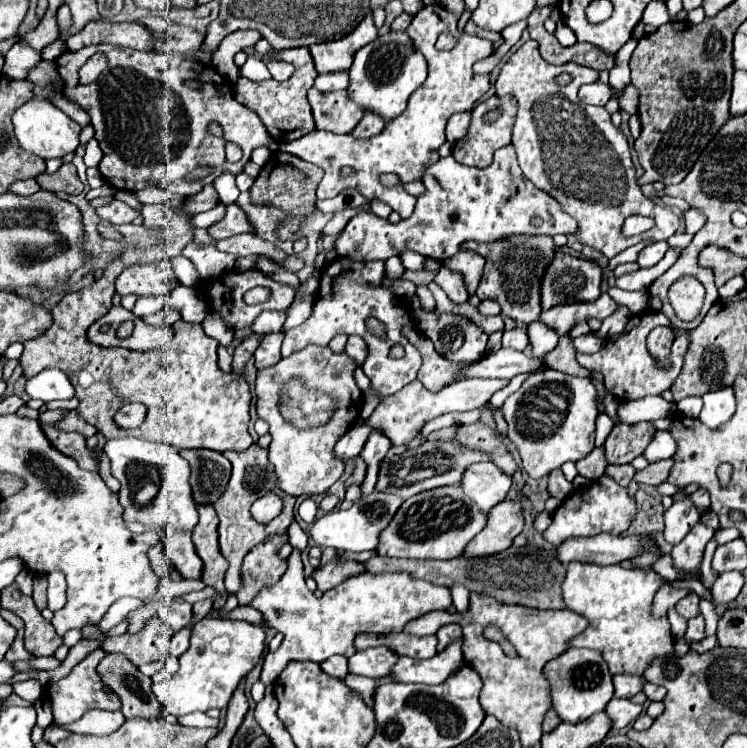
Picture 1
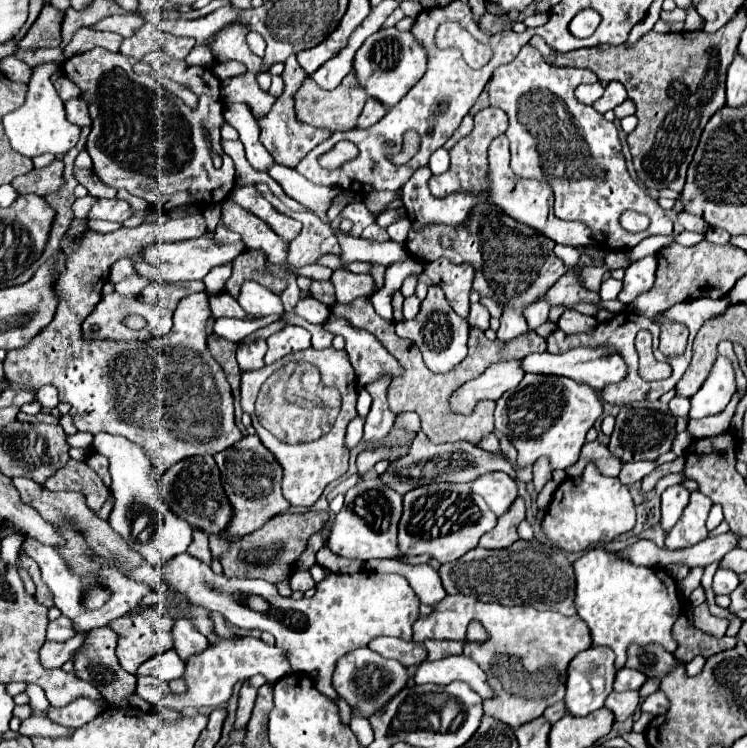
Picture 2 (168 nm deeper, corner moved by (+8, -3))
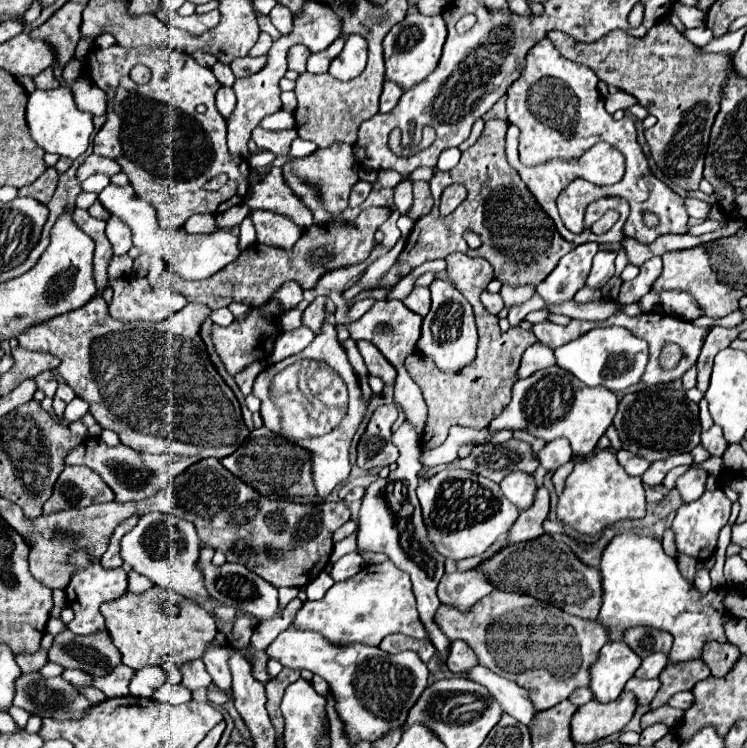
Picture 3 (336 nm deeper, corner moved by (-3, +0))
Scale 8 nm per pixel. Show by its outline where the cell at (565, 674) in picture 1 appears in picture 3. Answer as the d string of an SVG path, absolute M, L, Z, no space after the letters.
M610 641L602 647L596 665L592 667L592 681L590 689L594 699L600 703L614 701L626 681L636 673L642 659L624 643L624 641Z

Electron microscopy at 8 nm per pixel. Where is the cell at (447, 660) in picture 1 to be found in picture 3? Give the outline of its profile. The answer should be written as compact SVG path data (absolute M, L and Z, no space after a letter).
M476 665L474 671L468 673L468 679L484 685L498 699L504 713L512 715L514 719L518 719L524 725L528 725L534 719L534 715L538 713L524 687L520 687L518 683L514 683L506 677L492 673L490 669L486 669L482 665Z

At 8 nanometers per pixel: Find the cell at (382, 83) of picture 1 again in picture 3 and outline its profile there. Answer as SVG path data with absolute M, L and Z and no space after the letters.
M410 13L406 19L392 27L384 39L384 61L386 61L386 79L398 83L404 89L424 81L438 65L442 55L442 45L446 41L446 23L442 15L422 15Z

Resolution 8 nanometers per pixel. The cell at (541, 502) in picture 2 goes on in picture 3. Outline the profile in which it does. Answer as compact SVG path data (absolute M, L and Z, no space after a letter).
M570 459L568 463L564 463L562 467L558 467L558 469L556 469L556 473L554 473L552 481L554 481L554 487L556 487L556 493L558 493L558 495L562 493L562 489L564 489L564 481L566 481L566 477L570 475L572 467L574 467L574 461Z

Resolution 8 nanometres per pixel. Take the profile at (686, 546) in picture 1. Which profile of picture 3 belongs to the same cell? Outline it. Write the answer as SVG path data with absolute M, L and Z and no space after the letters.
M722 489L716 491L706 491L700 499L692 501L692 503L684 503L678 509L678 515L672 523L672 531L676 535L676 547L678 551L698 559L698 561L706 561L714 555L716 551L716 541L718 541L718 533L720 529L728 523L730 517L730 499L724 495Z

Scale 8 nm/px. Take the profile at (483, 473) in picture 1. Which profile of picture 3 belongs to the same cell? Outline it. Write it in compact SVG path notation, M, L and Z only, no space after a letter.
M514 471L500 483L504 495L518 507L518 509L528 509L534 503L536 495L536 481L532 475L524 475L520 471Z

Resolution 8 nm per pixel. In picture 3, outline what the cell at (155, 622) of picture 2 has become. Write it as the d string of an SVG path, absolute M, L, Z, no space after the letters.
M158 585L140 595L126 591L122 597L102 603L100 611L106 617L112 643L122 653L122 663L132 669L140 669L144 665L164 665L166 661L180 667L200 659L206 645L218 631L216 621L202 607Z

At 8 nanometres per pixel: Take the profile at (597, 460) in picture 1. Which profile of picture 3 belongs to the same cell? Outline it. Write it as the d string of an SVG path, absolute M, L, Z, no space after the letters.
M622 449L622 451L618 453L618 461L620 461L620 465L622 465L630 475L638 475L638 477L642 477L642 475L646 473L646 469L650 467L650 461L644 461L644 459L632 455L632 453L626 451L626 449Z

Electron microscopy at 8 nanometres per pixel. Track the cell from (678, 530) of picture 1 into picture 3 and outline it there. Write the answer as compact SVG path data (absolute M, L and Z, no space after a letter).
M692 465L680 479L678 479L678 491L684 499L684 503L690 503L698 499L706 489L706 477L708 473L700 465Z

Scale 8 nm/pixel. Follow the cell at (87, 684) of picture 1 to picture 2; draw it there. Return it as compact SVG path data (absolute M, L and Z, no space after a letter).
M75 698L71 704L61 706L61 708L49 706L47 716L49 716L53 722L57 722L57 724L79 728L79 726L87 724L89 720L93 720L99 712L101 712L101 710L99 710L99 706L97 706L93 700Z

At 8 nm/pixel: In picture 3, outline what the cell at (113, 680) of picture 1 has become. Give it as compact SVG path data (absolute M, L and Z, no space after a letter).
M70 629L60 631L48 649L48 661L66 669L82 669L90 675L106 675L120 663L120 651L112 647L108 631L96 635L74 635Z

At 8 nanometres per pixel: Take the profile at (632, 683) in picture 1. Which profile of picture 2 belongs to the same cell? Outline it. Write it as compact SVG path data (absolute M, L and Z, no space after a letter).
M621 668L615 676L613 682L613 690L615 692L625 692L625 690L639 690L645 684L645 674L641 674L639 670L631 670L631 668Z

